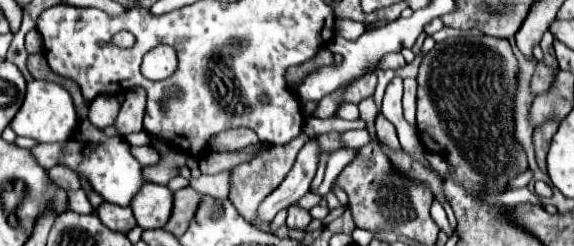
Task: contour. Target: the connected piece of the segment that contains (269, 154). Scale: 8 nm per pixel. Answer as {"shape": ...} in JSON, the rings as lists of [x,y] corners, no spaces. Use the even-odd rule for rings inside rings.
{"shape":[[[300,135],[294,141],[290,141],[288,145],[282,147],[270,147],[270,149],[260,149],[250,161],[244,161],[236,167],[230,169],[230,195],[228,199],[232,201],[232,205],[238,209],[238,213],[252,223],[256,217],[256,209],[260,205],[260,201],[270,195],[288,175],[288,171],[292,169],[298,151],[302,149],[302,145],[308,141],[308,135]]]}

